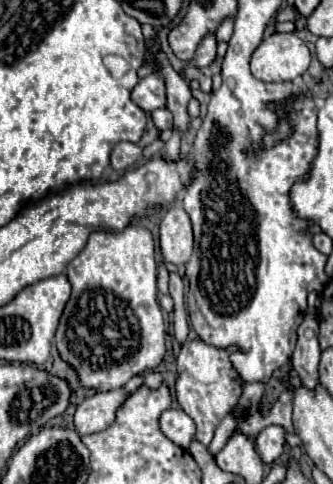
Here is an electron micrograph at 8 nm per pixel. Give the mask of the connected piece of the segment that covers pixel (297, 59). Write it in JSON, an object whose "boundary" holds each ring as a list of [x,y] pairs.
{"boundary":[[[272,33],[252,55],[252,75],[266,83],[294,81],[310,67],[310,51],[296,33]]]}

